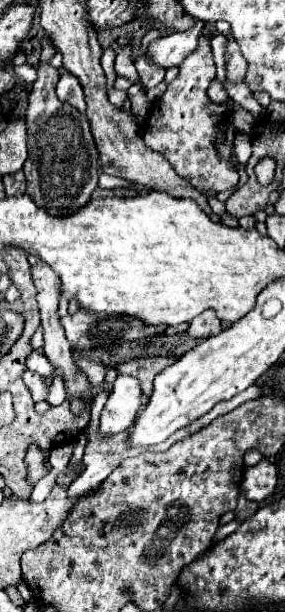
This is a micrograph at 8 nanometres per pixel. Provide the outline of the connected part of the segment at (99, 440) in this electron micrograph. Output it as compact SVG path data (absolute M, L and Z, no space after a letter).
M104 389L102 393L96 395L94 405L92 405L92 409L90 409L90 423L88 423L88 427L84 429L84 435L86 435L86 439L88 439L86 449L84 449L84 471L82 471L82 475L78 475L78 477L74 479L74 483L68 485L68 497L70 497L70 499L76 499L76 497L80 497L80 495L84 495L84 493L88 493L88 491L92 491L92 489L96 489L126 457L132 457L132 455L136 455L136 453L140 451L140 449L132 449L132 447L126 447L126 445L124 445L126 433L110 433L110 435L106 435L106 433L100 431L100 425L98 425L98 409L104 407L106 399L108 399L108 391Z

